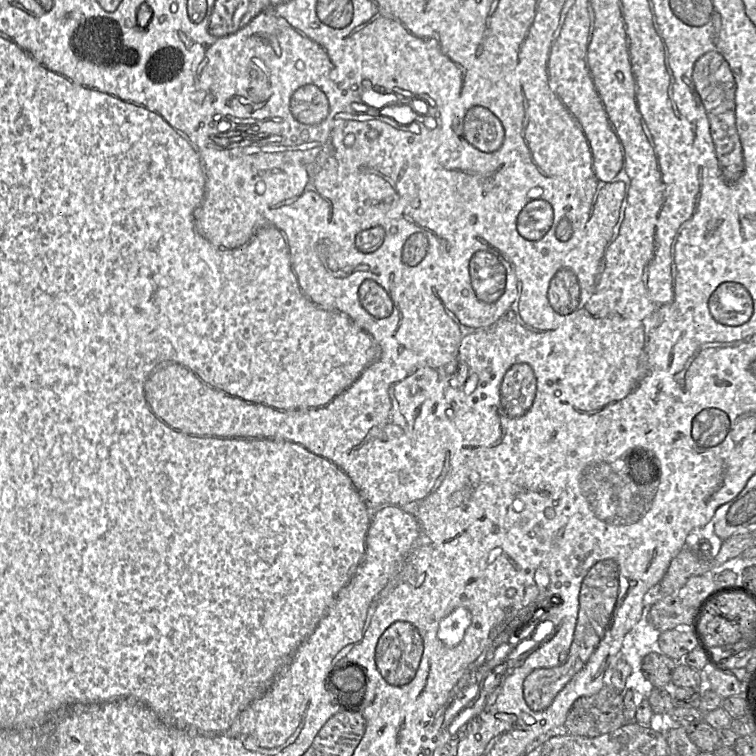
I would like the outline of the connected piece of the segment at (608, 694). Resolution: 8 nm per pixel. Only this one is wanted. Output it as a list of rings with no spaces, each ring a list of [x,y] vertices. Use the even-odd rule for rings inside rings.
[[[605,685],[598,693],[578,698],[570,708],[562,732],[583,737],[598,737],[626,724],[624,691]]]

